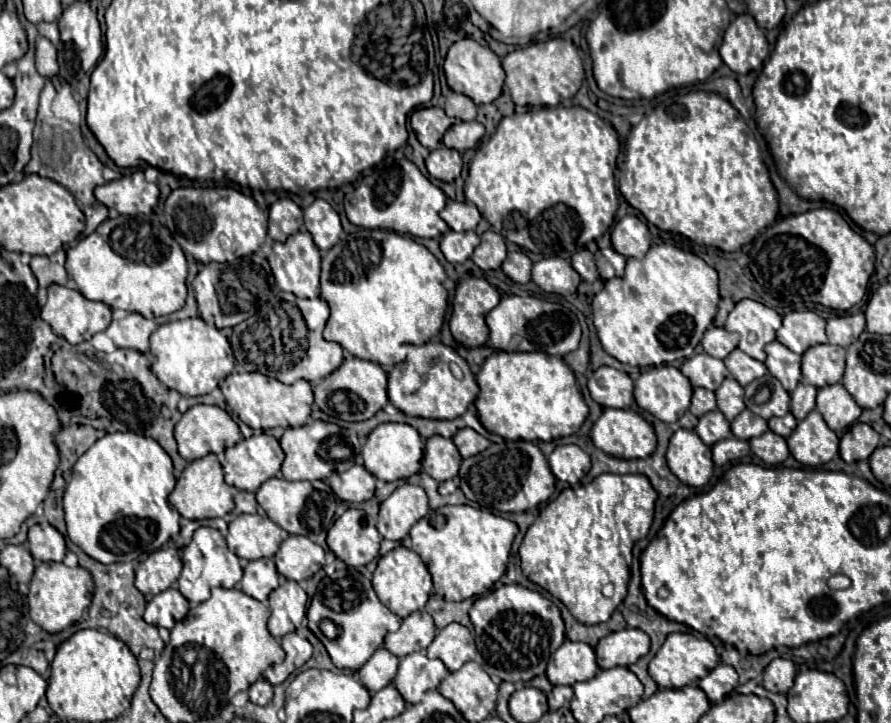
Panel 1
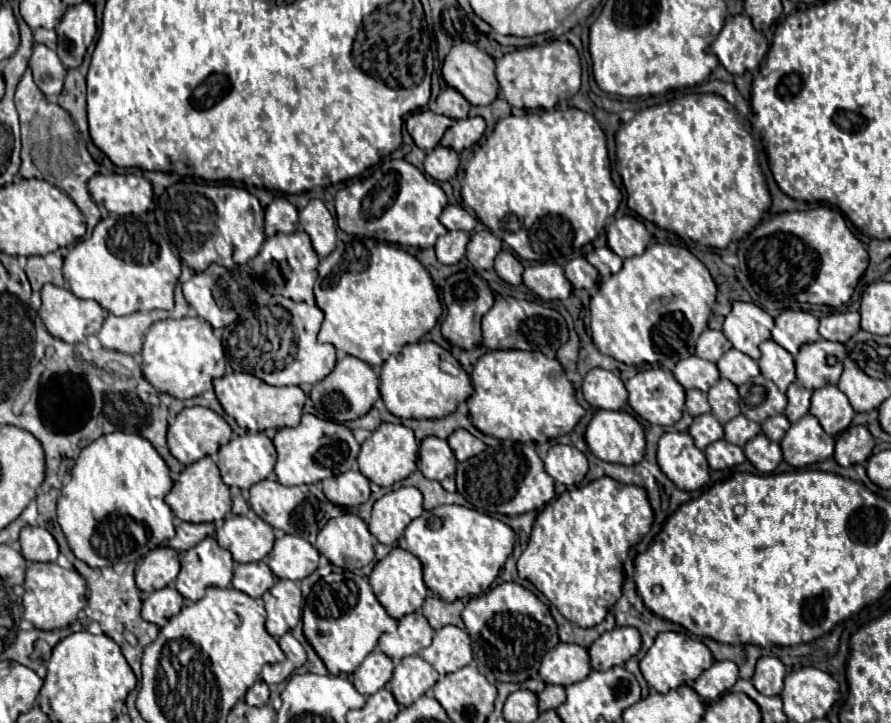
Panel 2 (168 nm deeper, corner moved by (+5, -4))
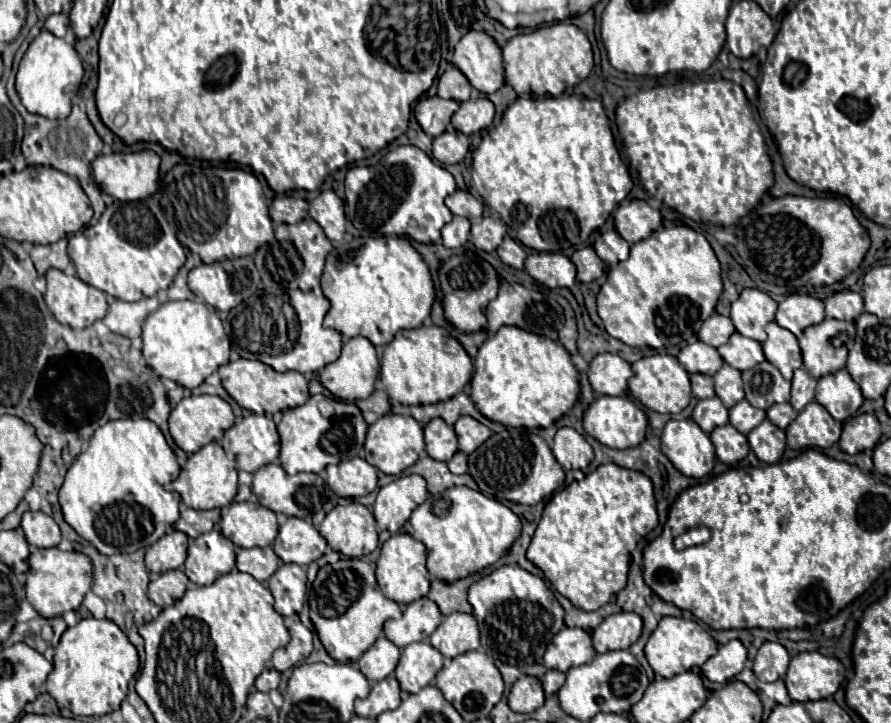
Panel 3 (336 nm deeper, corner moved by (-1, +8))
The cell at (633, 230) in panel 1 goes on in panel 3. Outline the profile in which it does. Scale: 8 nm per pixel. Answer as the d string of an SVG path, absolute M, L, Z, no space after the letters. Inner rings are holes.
M631 200L627 204L621 204L615 210L613 218L615 218L617 232L629 244L647 238L651 232L655 232L661 226L659 210L651 208L645 200Z

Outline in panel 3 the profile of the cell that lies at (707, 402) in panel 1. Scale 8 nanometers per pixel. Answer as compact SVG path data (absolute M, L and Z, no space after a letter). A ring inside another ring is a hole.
M689 374L689 378L691 378L691 388L693 388L695 398L711 398L711 396L715 396L711 376L707 376L707 374Z

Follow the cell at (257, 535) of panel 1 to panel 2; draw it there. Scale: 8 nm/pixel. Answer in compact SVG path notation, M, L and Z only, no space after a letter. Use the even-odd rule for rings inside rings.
M227 516L225 524L217 530L217 542L221 548L231 552L235 562L257 562L257 560L263 560L271 552L275 534L273 534L273 528L261 518L249 520L247 516Z

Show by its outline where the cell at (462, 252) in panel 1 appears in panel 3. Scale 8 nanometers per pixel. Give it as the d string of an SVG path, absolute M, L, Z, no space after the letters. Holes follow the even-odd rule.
M453 216L453 220L449 224L445 224L441 228L441 236L443 236L443 244L447 248L459 248L467 242L469 238L469 220L461 218L461 216Z

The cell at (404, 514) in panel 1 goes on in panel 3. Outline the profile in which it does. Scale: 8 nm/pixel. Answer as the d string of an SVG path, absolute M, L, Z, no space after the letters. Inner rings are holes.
M417 474L401 476L383 486L373 504L377 526L395 534L409 520L411 512L425 502L427 494L427 482L423 480L423 476Z

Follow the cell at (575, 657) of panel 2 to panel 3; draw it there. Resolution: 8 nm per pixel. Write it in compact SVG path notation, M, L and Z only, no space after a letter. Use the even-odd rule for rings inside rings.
M563 628L551 640L545 650L543 664L545 668L553 668L559 672L567 672L573 666L587 664L595 658L595 648L591 644L591 636L581 628Z

